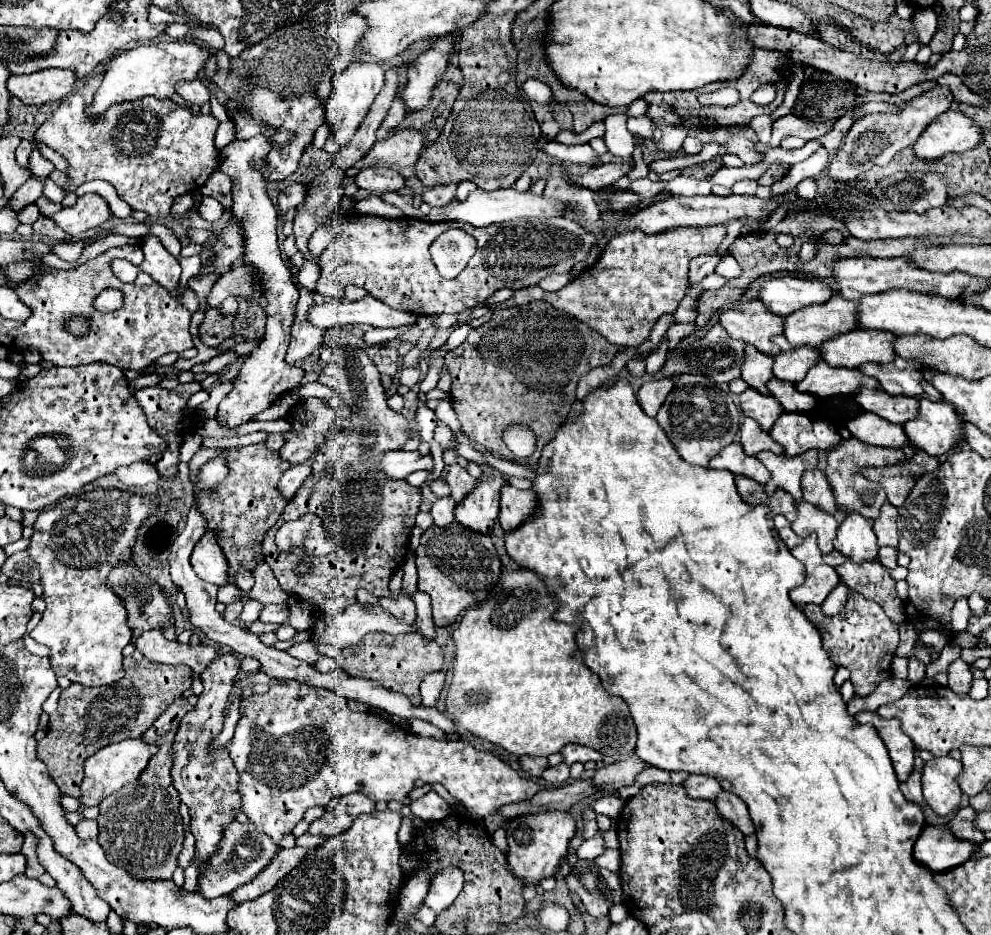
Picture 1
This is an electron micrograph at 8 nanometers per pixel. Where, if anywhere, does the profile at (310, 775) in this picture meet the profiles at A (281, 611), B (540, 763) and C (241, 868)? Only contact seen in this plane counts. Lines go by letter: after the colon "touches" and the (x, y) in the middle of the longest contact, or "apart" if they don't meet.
A: apart
B: touches (532, 778)
C: touches (263, 833)

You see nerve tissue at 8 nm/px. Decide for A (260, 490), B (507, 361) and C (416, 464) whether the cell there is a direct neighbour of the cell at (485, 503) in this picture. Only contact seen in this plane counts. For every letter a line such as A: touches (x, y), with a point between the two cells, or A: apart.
A: apart
B: apart
C: apart

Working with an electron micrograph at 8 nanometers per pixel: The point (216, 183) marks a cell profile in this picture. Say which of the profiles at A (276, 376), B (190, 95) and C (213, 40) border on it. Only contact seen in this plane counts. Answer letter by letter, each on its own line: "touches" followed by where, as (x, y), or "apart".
A: touches (231, 185)
B: apart
C: apart

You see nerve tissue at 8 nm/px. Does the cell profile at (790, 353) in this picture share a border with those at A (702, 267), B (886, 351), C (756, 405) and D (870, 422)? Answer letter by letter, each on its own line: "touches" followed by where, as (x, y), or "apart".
A: apart
B: touches (818, 352)
C: apart
D: apart

